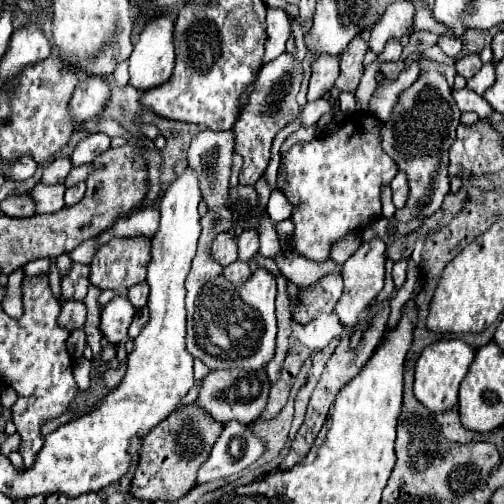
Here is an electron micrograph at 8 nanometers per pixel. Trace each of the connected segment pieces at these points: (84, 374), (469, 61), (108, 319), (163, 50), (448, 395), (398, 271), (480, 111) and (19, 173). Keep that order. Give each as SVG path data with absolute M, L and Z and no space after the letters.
M80 358L74 365L74 378L80 389L87 389L90 384L90 369L91 361L85 358Z
M466 54L456 62L456 74L464 76L468 80L480 70L480 66L482 66L482 62L480 62L478 54Z
M126 296L112 298L100 314L100 330L112 344L120 344L128 336L132 322L132 304Z
M168 14L154 16L146 22L138 42L130 54L130 84L142 92L142 88L154 88L168 80L174 66L172 44L172 20Z
M440 340L426 346L416 362L414 374L414 396L420 400L430 412L442 414L458 404L458 386L466 376L470 364L474 360L474 350L462 340Z
M398 260L392 268L392 278L394 278L394 284L396 284L396 290L404 286L406 282L406 260Z
M462 88L462 90L456 90L454 92L454 98L456 98L456 104L462 112L466 110L472 110L478 114L478 118L488 118L494 114L492 106L486 104L486 100L482 96L478 96L476 92L472 92L470 88Z
M24 156L24 158L20 158L20 162L12 164L12 166L8 168L8 172L10 172L10 176L12 176L14 182L20 182L20 180L30 178L30 176L36 172L36 168L38 168L36 160L34 160L32 156Z

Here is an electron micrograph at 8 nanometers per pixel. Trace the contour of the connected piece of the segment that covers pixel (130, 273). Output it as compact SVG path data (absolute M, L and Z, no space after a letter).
M150 236L134 238L112 238L108 244L102 244L90 264L90 282L100 290L114 290L116 294L126 294L130 286L146 280L146 268L150 262Z

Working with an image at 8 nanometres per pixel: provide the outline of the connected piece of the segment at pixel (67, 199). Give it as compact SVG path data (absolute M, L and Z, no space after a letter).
M78 182L78 184L74 184L74 186L68 186L68 188L66 188L66 194L64 194L64 204L66 204L66 206L78 204L80 198L84 196L84 192L86 192L86 184L84 184L84 182Z

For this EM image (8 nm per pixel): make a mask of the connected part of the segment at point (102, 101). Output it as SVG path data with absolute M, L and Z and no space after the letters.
M84 76L70 100L72 124L78 126L84 120L96 120L106 106L110 96L110 86L98 76Z

